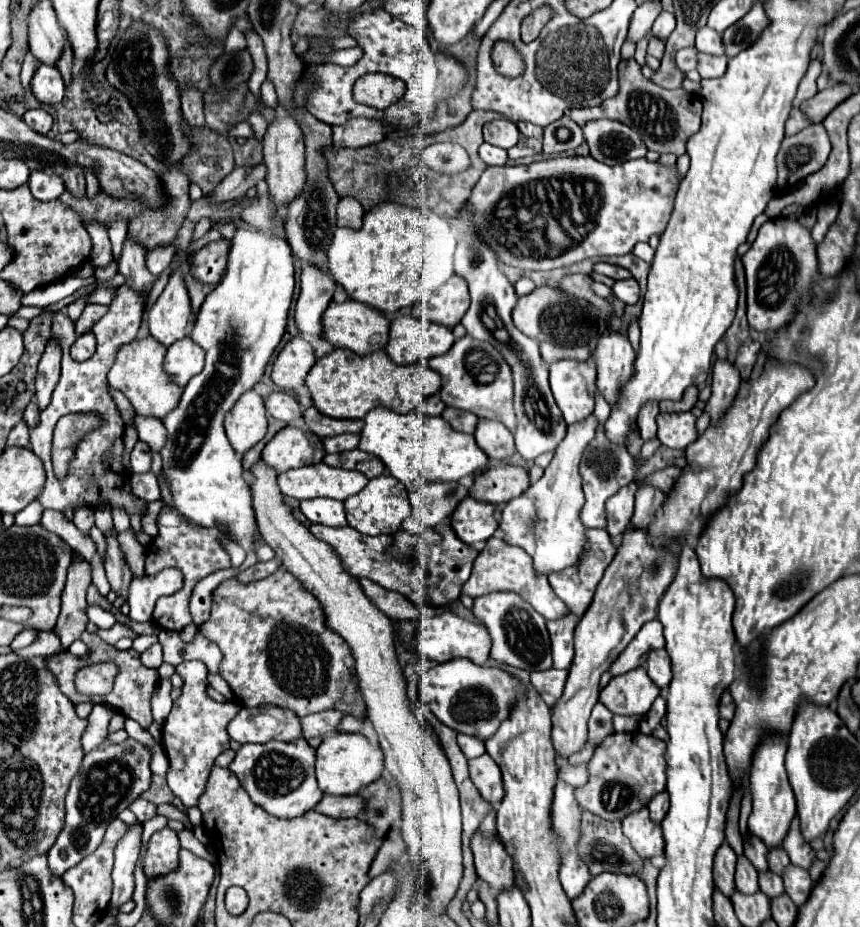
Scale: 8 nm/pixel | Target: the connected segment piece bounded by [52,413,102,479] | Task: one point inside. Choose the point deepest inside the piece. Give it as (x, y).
(71, 429)

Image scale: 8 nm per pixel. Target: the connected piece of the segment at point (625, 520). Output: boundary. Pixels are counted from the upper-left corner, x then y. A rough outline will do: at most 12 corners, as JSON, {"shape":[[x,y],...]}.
{"shape":[[638,485],[622,487],[606,503],[608,533],[626,531]]}

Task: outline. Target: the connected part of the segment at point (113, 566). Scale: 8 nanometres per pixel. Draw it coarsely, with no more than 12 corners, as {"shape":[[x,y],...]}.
{"shape":[[116,533],[106,535],[108,583],[126,599],[132,573],[122,559]]}

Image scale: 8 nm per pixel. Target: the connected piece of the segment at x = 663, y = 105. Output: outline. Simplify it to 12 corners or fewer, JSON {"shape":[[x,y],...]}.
{"shape":[[630,59],[620,91],[570,119],[616,119],[636,129],[648,151],[686,153],[700,129],[702,99],[668,91]]}

